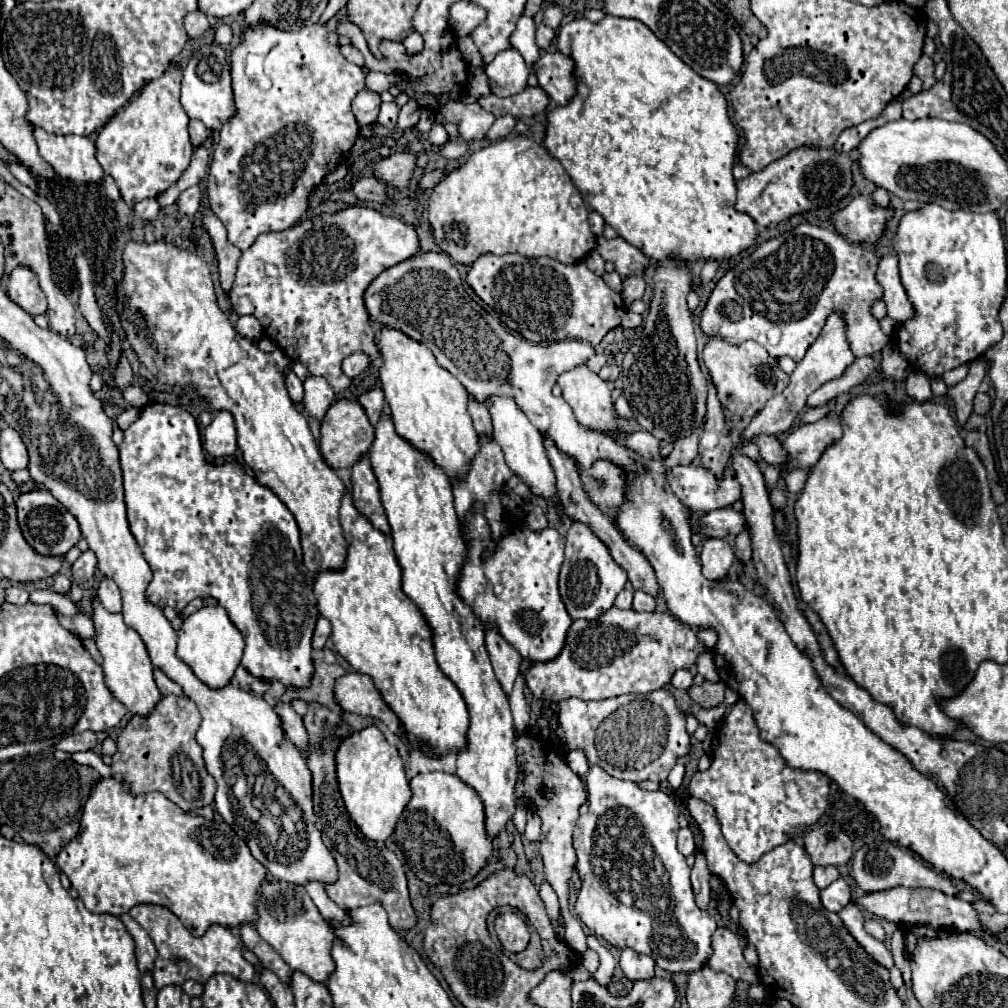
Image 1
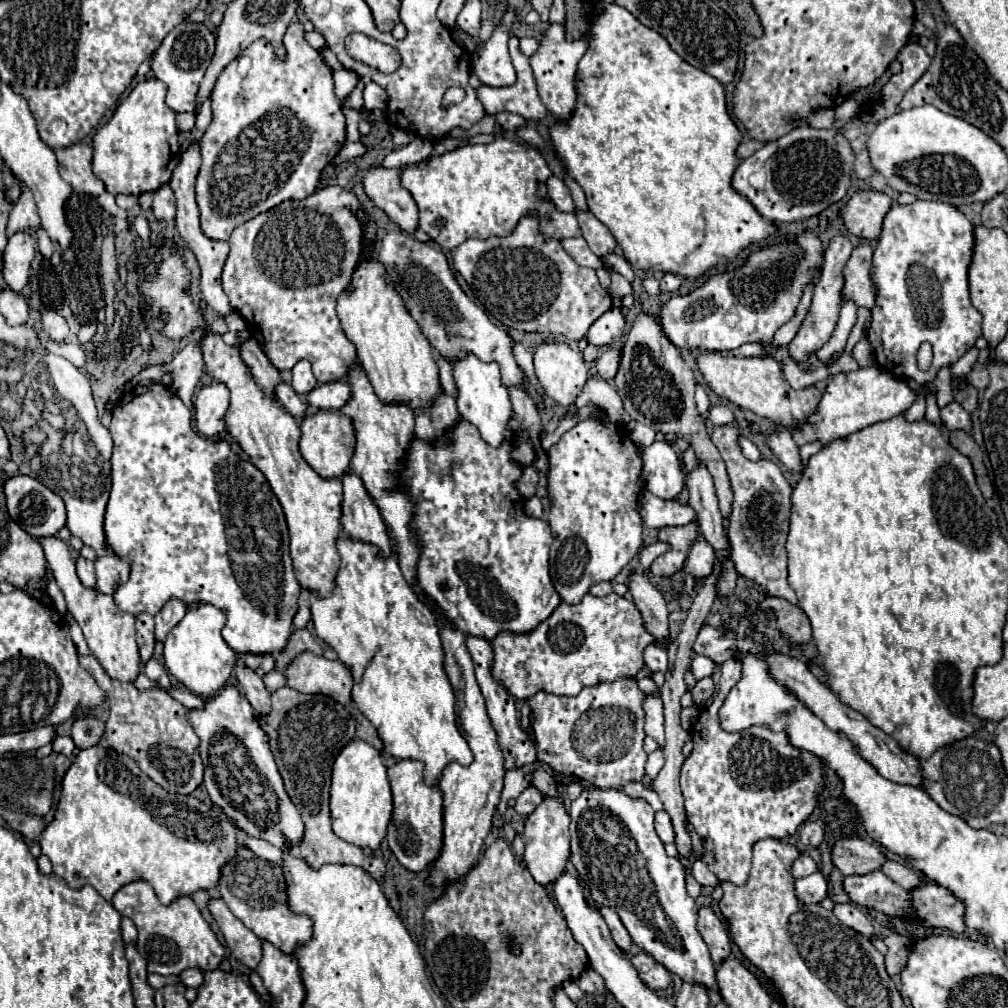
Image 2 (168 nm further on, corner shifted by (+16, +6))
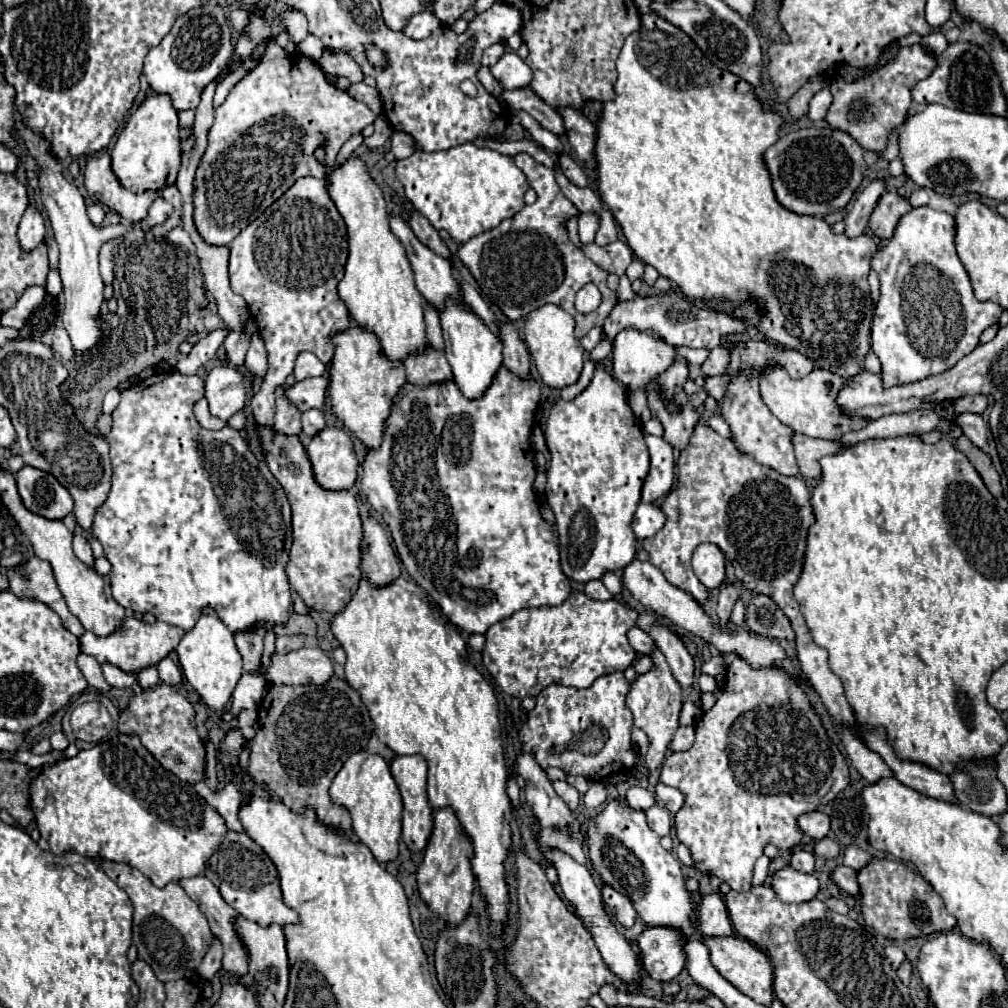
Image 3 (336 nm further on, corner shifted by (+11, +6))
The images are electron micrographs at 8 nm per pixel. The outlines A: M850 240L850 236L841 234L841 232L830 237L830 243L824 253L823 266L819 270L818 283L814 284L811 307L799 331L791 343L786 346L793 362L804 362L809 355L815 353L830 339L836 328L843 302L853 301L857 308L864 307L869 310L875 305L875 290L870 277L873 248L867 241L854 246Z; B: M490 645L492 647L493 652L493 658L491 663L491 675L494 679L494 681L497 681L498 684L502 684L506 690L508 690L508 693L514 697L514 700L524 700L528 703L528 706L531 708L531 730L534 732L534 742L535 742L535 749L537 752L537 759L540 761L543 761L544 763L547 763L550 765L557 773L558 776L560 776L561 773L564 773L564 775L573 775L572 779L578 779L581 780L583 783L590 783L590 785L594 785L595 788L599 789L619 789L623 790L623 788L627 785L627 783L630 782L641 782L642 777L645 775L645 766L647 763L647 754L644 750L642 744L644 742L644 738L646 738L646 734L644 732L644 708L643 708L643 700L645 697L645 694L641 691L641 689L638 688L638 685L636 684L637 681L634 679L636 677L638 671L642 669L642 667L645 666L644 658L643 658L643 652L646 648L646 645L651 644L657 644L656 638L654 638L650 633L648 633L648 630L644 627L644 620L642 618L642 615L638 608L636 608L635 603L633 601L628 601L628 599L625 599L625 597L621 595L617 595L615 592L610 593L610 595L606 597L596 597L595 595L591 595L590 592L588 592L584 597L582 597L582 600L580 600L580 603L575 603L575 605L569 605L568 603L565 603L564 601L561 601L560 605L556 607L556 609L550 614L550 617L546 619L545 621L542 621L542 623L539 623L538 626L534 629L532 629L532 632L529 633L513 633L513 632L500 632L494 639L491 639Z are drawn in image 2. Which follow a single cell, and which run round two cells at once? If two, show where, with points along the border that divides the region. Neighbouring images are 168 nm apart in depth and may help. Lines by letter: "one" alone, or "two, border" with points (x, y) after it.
A: two, border (855, 246), (842, 267), (842, 302)
B: two, border (633, 678), (621, 677), (591, 684), (575, 695), (558, 695), (539, 690), (527, 701)

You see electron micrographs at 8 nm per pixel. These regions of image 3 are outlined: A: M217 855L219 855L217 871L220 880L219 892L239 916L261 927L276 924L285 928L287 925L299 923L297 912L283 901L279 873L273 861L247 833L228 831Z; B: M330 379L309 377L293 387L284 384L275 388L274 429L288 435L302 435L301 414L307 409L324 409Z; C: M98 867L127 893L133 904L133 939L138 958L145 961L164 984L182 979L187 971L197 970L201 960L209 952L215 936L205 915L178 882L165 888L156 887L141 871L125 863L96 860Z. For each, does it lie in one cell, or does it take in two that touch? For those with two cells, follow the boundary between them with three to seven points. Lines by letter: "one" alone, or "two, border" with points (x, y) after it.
A: one
B: two, border (286, 388), (286, 396), (302, 411)
C: one

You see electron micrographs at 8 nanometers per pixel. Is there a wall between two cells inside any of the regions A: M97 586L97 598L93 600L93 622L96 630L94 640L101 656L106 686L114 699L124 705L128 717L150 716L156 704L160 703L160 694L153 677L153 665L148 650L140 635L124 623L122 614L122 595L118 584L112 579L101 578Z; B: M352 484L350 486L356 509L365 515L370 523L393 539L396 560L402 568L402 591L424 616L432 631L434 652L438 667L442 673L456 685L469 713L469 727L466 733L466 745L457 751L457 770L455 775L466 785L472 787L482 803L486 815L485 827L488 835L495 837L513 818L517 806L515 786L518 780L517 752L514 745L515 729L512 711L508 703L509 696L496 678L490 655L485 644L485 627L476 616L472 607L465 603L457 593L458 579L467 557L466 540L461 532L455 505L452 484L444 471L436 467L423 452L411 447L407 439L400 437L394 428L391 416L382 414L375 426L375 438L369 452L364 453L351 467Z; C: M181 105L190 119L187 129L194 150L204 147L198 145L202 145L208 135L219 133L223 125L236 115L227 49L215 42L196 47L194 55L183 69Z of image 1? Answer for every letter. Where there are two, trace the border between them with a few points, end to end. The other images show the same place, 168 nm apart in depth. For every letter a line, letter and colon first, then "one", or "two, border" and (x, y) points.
A: two, border (98, 597), (99, 602), (108, 611), (120, 614)
B: two, border (369, 452), (369, 462), (379, 486), (381, 504), (390, 529), (389, 534)
C: two, border (190, 120), (197, 118), (212, 134)

